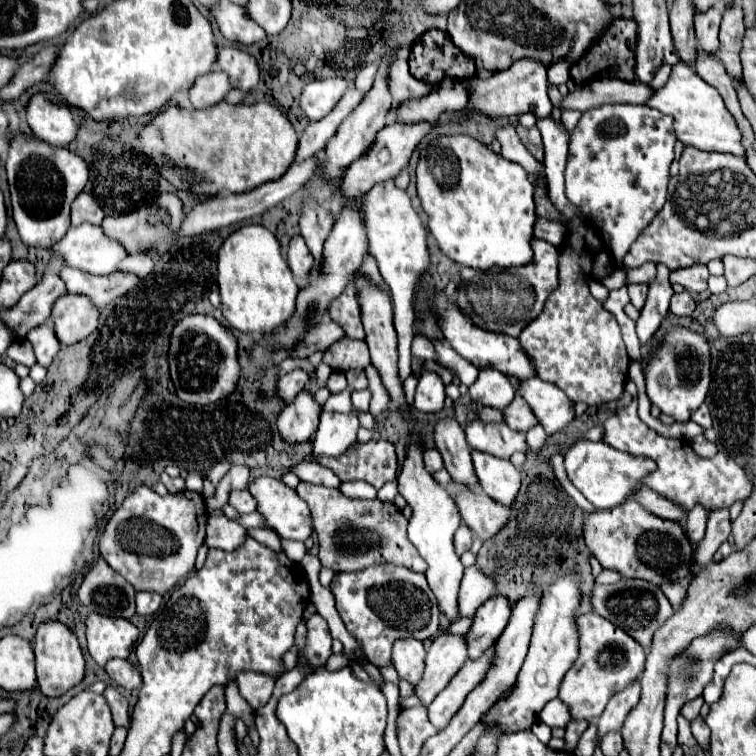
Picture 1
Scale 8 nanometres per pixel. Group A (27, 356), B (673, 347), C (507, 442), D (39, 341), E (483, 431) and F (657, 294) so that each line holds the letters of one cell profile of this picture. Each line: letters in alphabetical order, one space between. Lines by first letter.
A
B
C E
D
F

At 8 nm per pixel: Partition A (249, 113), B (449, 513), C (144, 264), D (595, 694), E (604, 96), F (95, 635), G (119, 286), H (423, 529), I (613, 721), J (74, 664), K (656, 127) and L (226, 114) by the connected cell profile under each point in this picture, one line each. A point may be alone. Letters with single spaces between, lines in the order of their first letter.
A L
B H
C
D
E
F
G
I
J
K

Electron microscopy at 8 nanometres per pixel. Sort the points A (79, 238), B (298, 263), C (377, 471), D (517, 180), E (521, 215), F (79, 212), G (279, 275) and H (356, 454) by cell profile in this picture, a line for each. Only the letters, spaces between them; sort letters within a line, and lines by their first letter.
A
B
C H
D E
F
G

